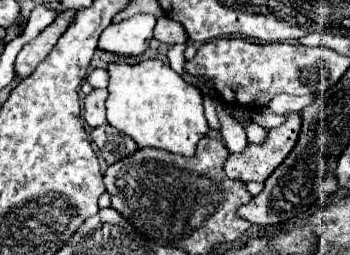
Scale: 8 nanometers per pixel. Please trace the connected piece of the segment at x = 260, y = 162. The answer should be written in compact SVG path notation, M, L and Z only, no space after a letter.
M288 114L286 122L268 130L264 144L248 144L242 154L230 154L226 174L240 182L264 182L292 152L300 134L300 116Z

